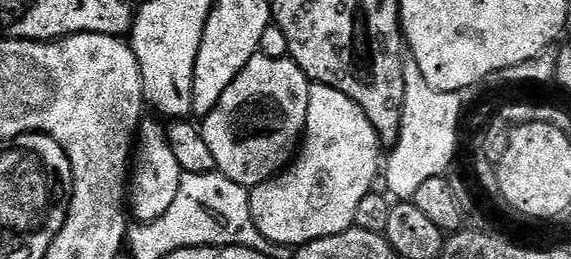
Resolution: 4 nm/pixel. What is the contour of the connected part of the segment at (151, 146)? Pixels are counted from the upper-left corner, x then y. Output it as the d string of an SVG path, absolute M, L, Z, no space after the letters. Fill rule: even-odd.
M146 117L135 139L135 153L131 159L127 187L127 210L132 217L134 214L137 222L159 220L159 216L163 216L167 208L171 208L175 195L179 193L183 175L179 168L179 160L175 160L175 152L171 152L165 131L164 125L160 126L155 119Z

